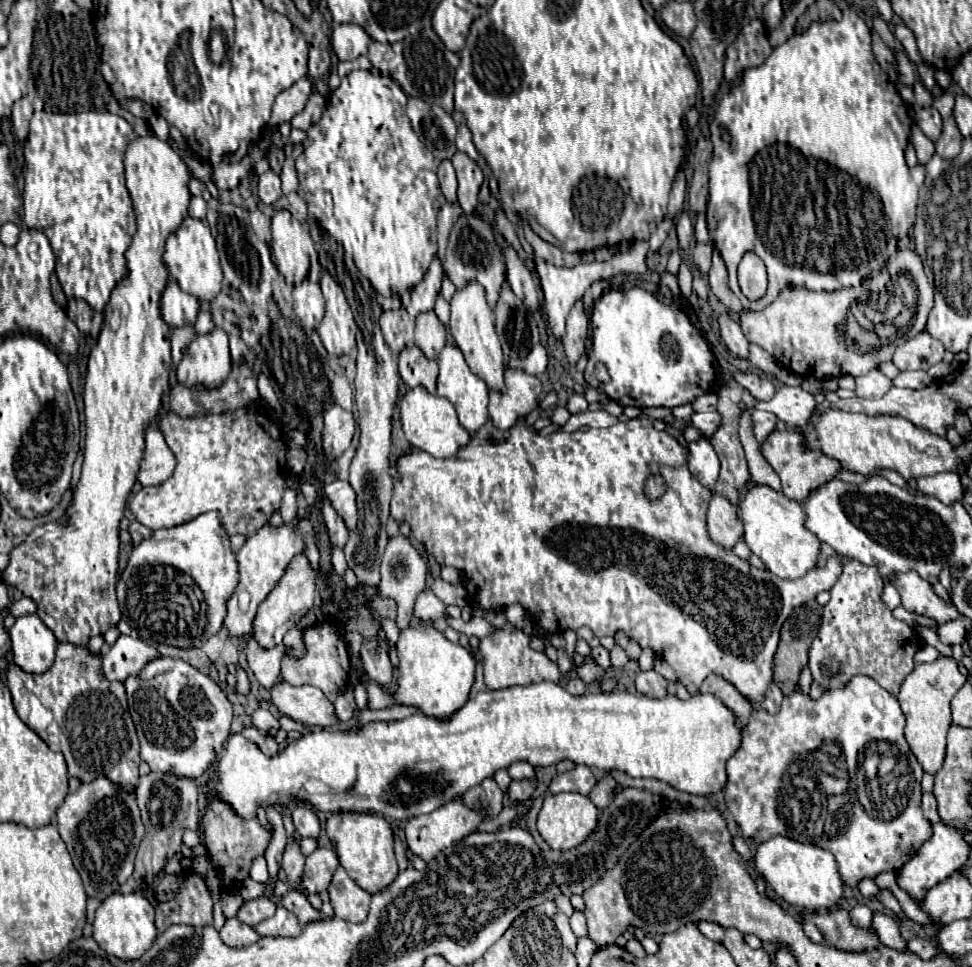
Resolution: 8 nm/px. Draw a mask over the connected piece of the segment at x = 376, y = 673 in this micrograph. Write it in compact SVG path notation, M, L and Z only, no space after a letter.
M374 640L374 642L366 642L360 654L362 654L362 662L368 678L380 684L382 688L388 688L392 684L392 664L386 650L380 650L378 642Z

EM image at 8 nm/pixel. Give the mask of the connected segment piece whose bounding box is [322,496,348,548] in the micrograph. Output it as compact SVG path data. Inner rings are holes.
M322 496L322 518L330 536L330 542L338 548L342 548L348 542L348 528L344 524L344 520L338 516L338 512L330 506L330 500L326 496Z

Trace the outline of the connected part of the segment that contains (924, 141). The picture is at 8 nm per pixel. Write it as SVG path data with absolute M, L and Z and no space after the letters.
M918 126L912 128L910 142L912 142L912 146L916 148L918 162L920 162L920 164L926 164L926 162L932 158L932 154L934 154L934 142L928 140L928 138L922 134L922 130L920 130Z

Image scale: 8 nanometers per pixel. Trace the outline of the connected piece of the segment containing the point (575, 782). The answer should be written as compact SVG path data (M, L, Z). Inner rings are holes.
M576 766L570 772L564 774L556 774L550 782L550 792L552 794L560 794L560 792L578 792L588 796L592 786L596 784L596 776L592 774L592 770L588 766Z

